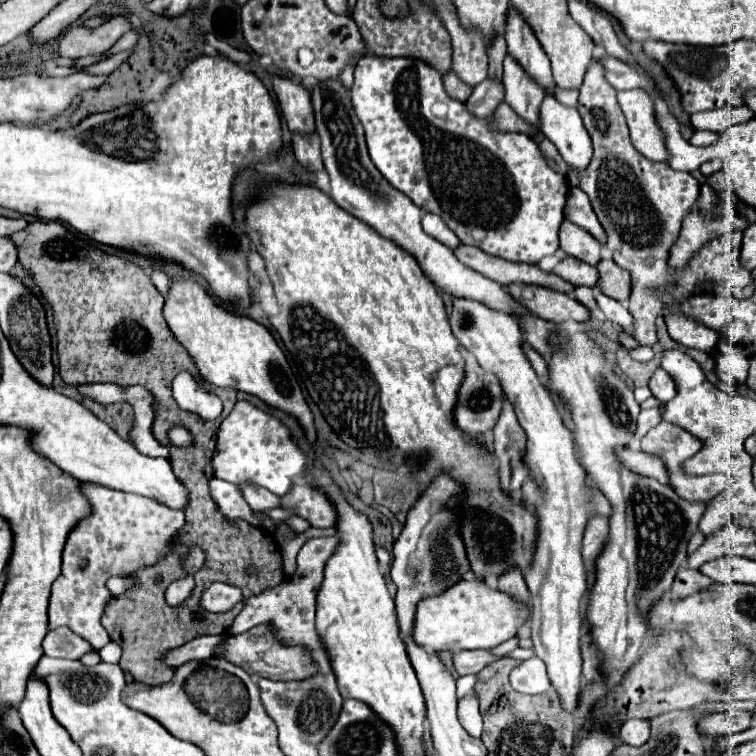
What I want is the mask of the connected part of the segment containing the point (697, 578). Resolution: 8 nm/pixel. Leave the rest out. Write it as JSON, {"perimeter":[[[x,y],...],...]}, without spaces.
{"perimeter":[[[684,565],[676,573],[676,579],[672,583],[672,595],[674,597],[686,597],[686,595],[696,593],[702,587],[708,587],[710,583],[712,583],[712,579],[702,575],[698,569],[690,569],[688,565]]]}

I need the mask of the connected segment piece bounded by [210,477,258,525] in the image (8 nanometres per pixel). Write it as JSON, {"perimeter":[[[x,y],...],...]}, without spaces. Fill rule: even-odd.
{"perimeter":[[[214,477],[210,481],[210,491],[212,491],[212,497],[222,515],[226,515],[228,519],[244,519],[250,525],[258,525],[258,521],[252,517],[252,509],[244,501],[244,495],[238,485],[232,485],[228,481]]]}

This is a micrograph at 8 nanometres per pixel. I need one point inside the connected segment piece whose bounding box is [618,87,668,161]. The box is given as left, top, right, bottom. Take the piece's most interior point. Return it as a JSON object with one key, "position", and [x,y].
{"position":[638,106]}

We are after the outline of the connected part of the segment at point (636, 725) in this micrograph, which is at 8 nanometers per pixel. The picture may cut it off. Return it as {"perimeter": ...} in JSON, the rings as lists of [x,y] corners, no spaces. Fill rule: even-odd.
{"perimeter":[[[626,721],[620,729],[620,739],[628,745],[644,745],[648,741],[648,735],[650,735],[650,723],[648,721]]]}

